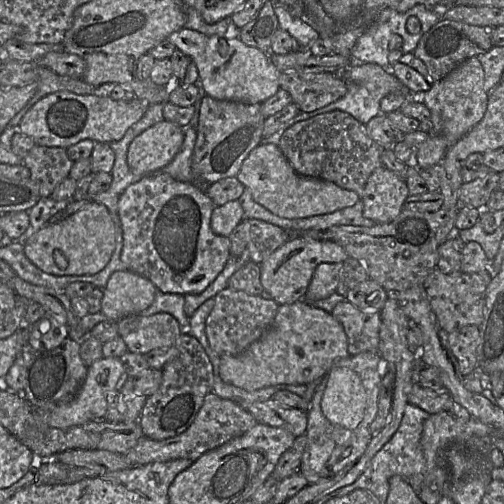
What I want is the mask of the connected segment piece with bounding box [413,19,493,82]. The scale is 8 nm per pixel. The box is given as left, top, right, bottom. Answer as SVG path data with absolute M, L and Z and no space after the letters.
M444 19L423 35L413 54L423 61L434 82L443 81L462 62L473 56L484 54L492 48L492 30L493 27L489 26L475 26Z

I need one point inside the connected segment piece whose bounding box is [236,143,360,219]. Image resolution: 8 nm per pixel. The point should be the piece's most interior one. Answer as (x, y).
(273, 182)

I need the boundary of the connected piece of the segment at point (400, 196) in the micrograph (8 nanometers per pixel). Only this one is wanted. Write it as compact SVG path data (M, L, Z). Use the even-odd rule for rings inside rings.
M382 165L370 175L365 185L361 197L363 216L376 223L389 223L406 206L409 196L405 180Z

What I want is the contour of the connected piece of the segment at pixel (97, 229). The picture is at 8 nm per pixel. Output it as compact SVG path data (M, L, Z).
M90 201L76 213L50 223L24 243L27 258L40 270L56 275L93 275L109 263L116 247L116 227L107 207Z

